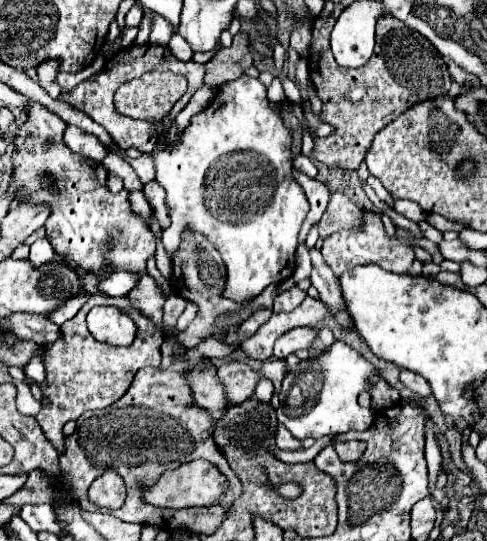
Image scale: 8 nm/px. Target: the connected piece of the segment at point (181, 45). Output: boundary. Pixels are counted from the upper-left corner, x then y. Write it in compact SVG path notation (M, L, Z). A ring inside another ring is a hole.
M173 35L168 48L170 51L178 58L184 62L190 61L193 58L193 50L190 48L189 44L186 42L184 38L179 35Z

